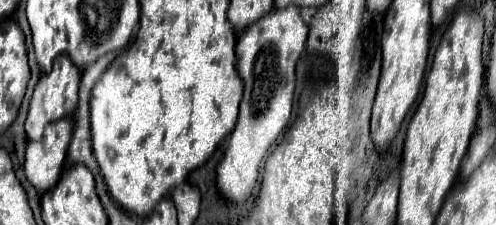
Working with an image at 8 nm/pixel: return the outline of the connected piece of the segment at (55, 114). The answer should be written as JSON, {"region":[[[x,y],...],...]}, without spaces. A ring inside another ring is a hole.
{"region":[[[68,55],[56,57],[52,71],[40,77],[40,81],[38,81],[38,85],[34,89],[32,101],[30,101],[28,119],[26,119],[26,133],[28,133],[28,139],[30,141],[40,141],[40,137],[44,133],[44,127],[50,121],[56,121],[60,117],[66,117],[66,115],[70,115],[76,109],[78,83],[80,83],[80,69],[68,59]]]}

